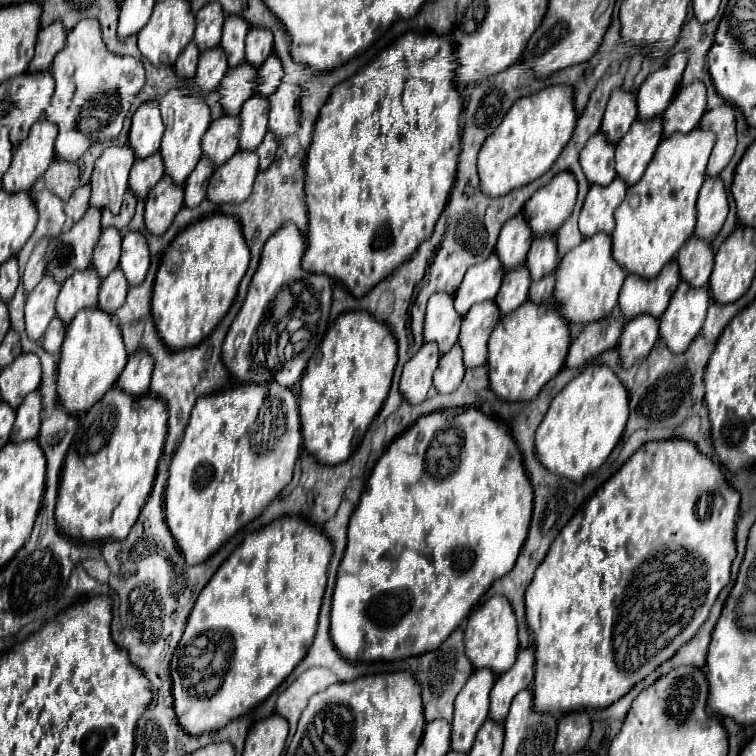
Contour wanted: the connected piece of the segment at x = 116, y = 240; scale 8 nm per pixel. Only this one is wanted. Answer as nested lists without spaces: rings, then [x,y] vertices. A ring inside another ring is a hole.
[[[115,227],[103,229],[99,243],[93,251],[93,267],[97,269],[99,277],[107,277],[119,263],[121,255],[121,231]]]

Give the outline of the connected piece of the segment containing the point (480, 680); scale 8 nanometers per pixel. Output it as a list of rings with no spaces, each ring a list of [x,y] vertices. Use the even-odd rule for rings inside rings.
[[[477,669],[455,699],[455,717],[451,733],[451,749],[469,753],[475,733],[489,715],[489,693],[495,685],[493,671]]]

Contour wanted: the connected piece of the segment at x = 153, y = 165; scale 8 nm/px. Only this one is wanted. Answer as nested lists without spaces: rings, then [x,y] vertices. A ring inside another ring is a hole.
[[[159,153],[147,157],[147,159],[137,159],[133,163],[131,175],[129,175],[129,187],[131,191],[145,199],[151,191],[151,187],[155,187],[155,183],[165,175],[165,165]]]

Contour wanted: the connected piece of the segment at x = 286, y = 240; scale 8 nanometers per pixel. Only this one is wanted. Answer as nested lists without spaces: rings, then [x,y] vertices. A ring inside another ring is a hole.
[[[285,223],[283,227],[279,227],[279,231],[275,231],[275,235],[271,235],[271,239],[265,243],[263,253],[261,253],[261,263],[259,263],[257,273],[253,275],[245,303],[243,303],[237,319],[233,321],[233,325],[225,337],[225,343],[223,343],[223,363],[227,365],[227,369],[233,373],[233,377],[237,381],[267,383],[267,377],[269,377],[271,381],[275,381],[283,387],[291,387],[301,379],[309,357],[321,343],[321,339],[327,331],[327,323],[329,323],[331,279],[327,279],[327,275],[311,275],[311,273],[303,271],[301,259],[305,255],[305,249],[307,249],[305,239],[293,223]],[[281,305],[287,305],[285,309],[291,317],[297,317],[303,321],[305,347],[301,351],[297,351],[291,359],[283,359],[277,367],[269,367],[269,363],[271,363],[269,361],[269,343],[273,339],[271,331],[275,325],[273,321],[277,317],[281,317],[281,313],[285,313],[279,309]]]

